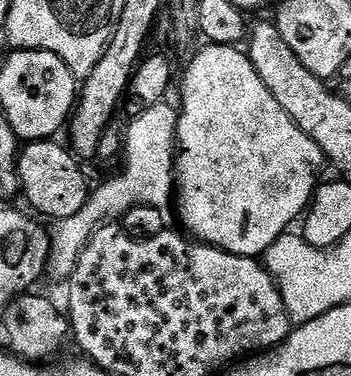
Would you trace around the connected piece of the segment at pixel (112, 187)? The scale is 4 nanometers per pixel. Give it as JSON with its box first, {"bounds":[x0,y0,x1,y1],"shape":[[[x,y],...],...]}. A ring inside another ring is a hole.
{"bounds":[47,101,179,281],"shape":[[[169,101],[151,105],[128,121],[129,128],[123,131],[123,160],[125,168],[114,179],[92,188],[87,205],[75,213],[75,217],[56,220],[51,231],[47,275],[53,279],[67,281],[73,275],[77,258],[91,241],[91,237],[110,221],[124,220],[131,209],[142,203],[162,209],[175,199],[175,152],[177,146],[177,117],[179,111]]]}

